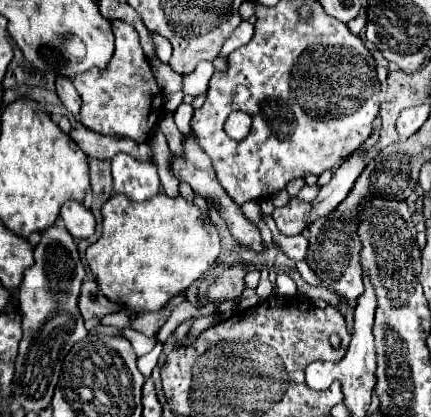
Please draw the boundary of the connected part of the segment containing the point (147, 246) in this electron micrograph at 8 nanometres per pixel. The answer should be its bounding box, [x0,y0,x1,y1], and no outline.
[87,194,219,312]

